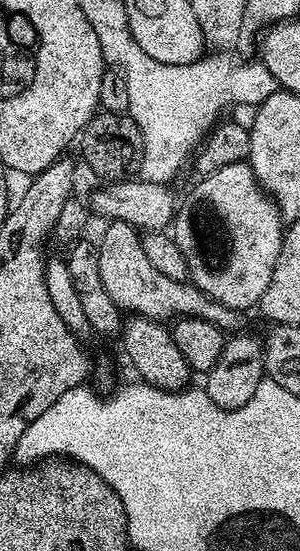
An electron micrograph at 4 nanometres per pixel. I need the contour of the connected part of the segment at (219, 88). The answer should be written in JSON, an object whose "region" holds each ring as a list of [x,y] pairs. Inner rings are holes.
{"region":[[[101,24],[95,25],[94,31],[96,40],[100,40],[103,59],[121,72],[128,84],[128,113],[136,120],[144,140],[144,160],[138,169],[143,182],[173,183],[182,165],[189,158],[191,161],[200,143],[223,117],[222,110],[229,106],[257,108],[280,88],[276,76],[268,72],[261,60],[239,60],[226,52],[214,52],[211,58],[203,56],[187,66],[160,64],[160,60],[152,60],[143,50],[125,58],[120,51],[114,50],[109,32]]]}

